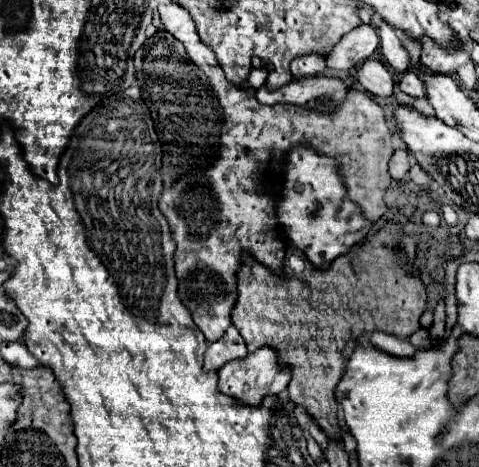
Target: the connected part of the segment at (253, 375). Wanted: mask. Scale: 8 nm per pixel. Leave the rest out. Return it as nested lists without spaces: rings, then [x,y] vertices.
[[[260,347],[256,349],[254,353],[248,353],[244,359],[234,359],[230,363],[226,363],[224,367],[220,367],[218,375],[220,375],[220,391],[240,399],[242,403],[248,403],[248,405],[256,405],[260,403],[260,399],[268,393],[282,393],[288,383],[290,383],[290,369],[288,365],[284,365],[280,361],[280,355],[278,351],[272,351],[272,347]]]

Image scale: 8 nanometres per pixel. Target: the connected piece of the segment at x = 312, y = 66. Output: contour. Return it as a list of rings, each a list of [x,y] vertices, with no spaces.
[[[306,53],[306,55],[292,59],[290,69],[292,69],[294,77],[320,75],[326,71],[326,57],[322,53]]]

